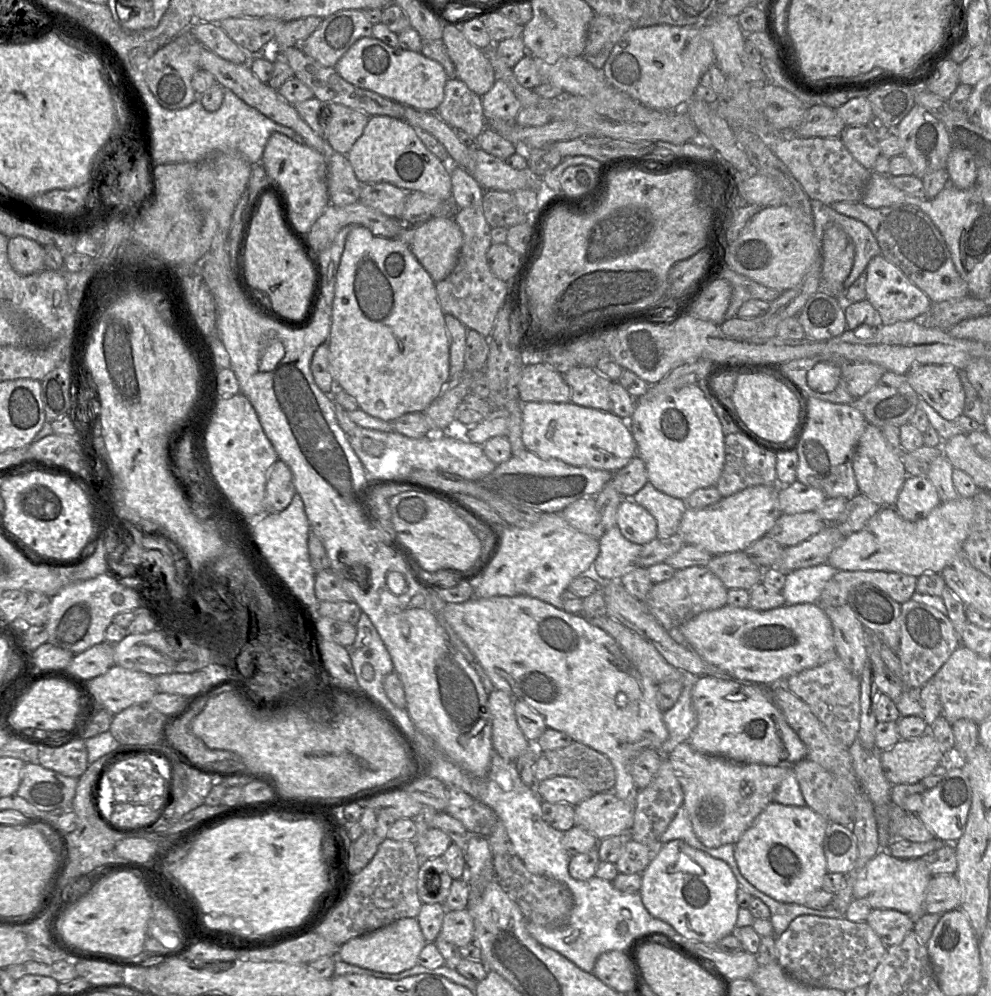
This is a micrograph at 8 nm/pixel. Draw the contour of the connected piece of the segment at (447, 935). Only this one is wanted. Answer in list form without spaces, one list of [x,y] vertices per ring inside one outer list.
[[[447,910],[439,937],[461,948],[474,942],[474,921],[469,910]]]

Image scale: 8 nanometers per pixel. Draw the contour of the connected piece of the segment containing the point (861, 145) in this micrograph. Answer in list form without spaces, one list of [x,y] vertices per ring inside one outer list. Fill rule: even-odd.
[[[849,126],[842,132],[840,139],[846,149],[865,169],[872,171],[879,155],[880,142],[867,126]]]

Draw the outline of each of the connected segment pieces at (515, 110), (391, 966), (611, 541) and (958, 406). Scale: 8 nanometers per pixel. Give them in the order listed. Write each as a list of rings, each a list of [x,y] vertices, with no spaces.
[[[496,80],[493,87],[481,97],[481,101],[486,121],[514,122],[522,109],[515,94],[502,80]]]
[[[401,918],[373,932],[348,940],[340,946],[337,957],[361,968],[397,974],[418,964],[418,957],[426,943],[417,918]]]
[[[615,525],[603,534],[599,546],[599,555],[591,571],[599,581],[614,581],[637,567],[636,559],[643,545],[628,541]]]
[[[914,365],[905,375],[919,397],[941,417],[948,421],[955,421],[963,415],[965,391],[958,369],[953,365]]]

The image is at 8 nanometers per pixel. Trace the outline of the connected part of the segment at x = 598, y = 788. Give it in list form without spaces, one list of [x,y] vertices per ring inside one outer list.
[[[574,741],[567,747],[538,753],[534,766],[536,784],[554,776],[575,778],[585,784],[593,793],[612,791],[616,782],[615,770],[605,755]]]

